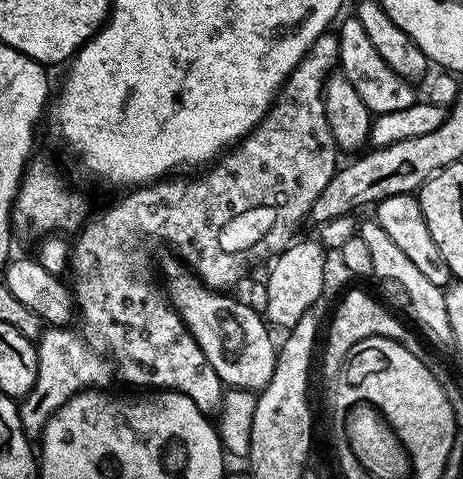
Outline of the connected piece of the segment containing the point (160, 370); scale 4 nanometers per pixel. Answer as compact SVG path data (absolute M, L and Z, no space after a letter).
M326 33L317 38L311 45L311 49L307 49L307 53L299 61L299 65L285 79L285 84L281 86L277 92L277 98L274 99L272 107L261 124L256 129L250 131L240 143L236 144L232 149L224 152L208 168L209 171L205 176L197 175L194 179L177 179L181 177L166 177L158 179L156 183L150 183L144 187L138 187L130 190L114 207L106 209L102 215L97 215L89 222L82 226L81 230L76 232L75 238L71 243L71 258L69 260L68 270L73 271L73 283L71 282L71 294L75 304L76 314L81 319L81 335L74 329L69 327L49 327L42 330L40 339L36 340L37 345L37 380L31 389L31 393L27 393L24 399L20 400L19 410L21 412L21 424L25 430L25 434L30 437L37 437L45 430L51 416L62 407L62 405L72 398L73 395L80 394L81 391L90 389L105 389L110 385L109 382L113 378L117 378L121 383L130 383L133 387L145 387L141 389L160 389L163 391L177 391L180 395L191 397L191 401L195 401L195 405L206 413L220 412L223 406L223 384L219 373L215 373L215 369L211 369L211 361L207 361L207 357L203 357L203 349L199 349L199 345L195 341L195 337L189 332L189 328L179 317L179 313L173 308L170 303L168 294L164 290L161 291L153 284L153 267L149 264L149 246L152 243L170 243L175 250L178 251L180 262L188 267L206 287L212 287L214 291L222 293L228 292L229 287L233 287L245 274L248 273L249 267L253 267L256 263L261 263L272 260L274 257L281 254L290 243L294 242L297 231L297 226L304 219L310 218L313 202L315 197L319 197L319 193L323 193L323 188L326 187L327 181L331 181L331 177L337 172L339 166L339 152L337 143L331 137L331 129L327 125L327 117L325 116L325 80L330 75L334 74L335 68L338 66L337 58L339 57L339 41L336 34Z

